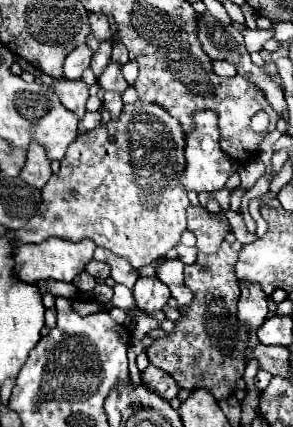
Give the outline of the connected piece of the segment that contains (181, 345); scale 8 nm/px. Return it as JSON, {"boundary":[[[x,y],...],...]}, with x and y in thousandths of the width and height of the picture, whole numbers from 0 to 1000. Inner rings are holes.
{"boundary":[[[768,562],[734,595],[672,595],[672,614],[631,623],[631,665],[659,679],[666,703],[638,726],[611,726],[621,747],[570,796],[529,796],[502,820],[515,852],[570,867],[618,909],[700,909],[734,937],[761,937],[802,918],[802,895],[829,881],[850,820],[850,782],[816,763],[802,717],[816,665],[802,660],[809,590]]]}

